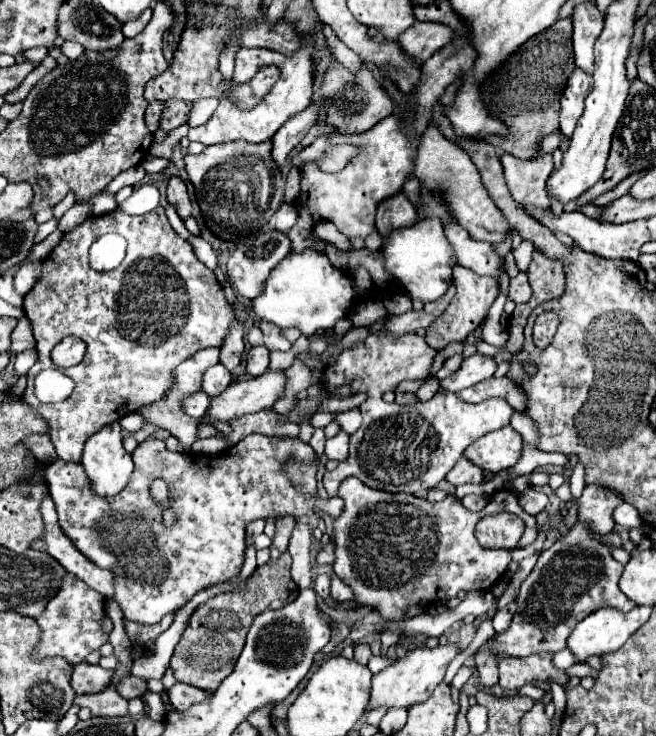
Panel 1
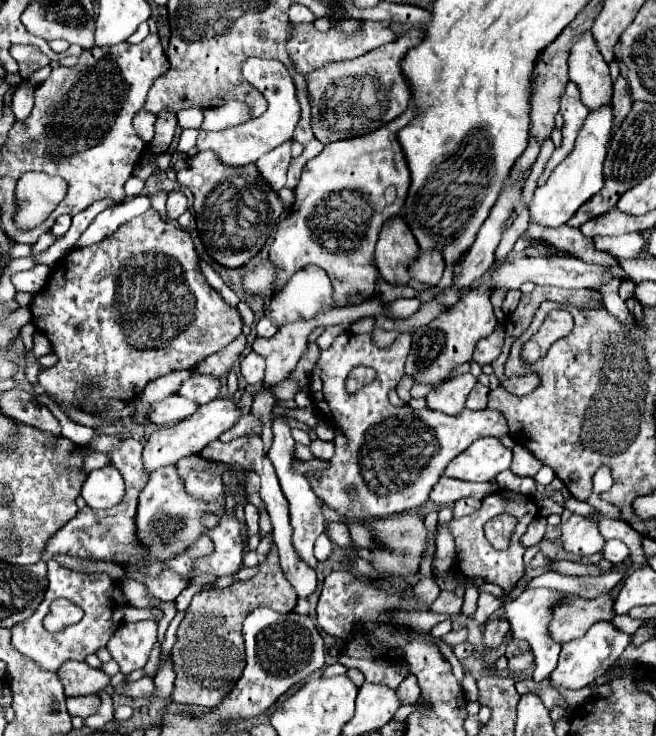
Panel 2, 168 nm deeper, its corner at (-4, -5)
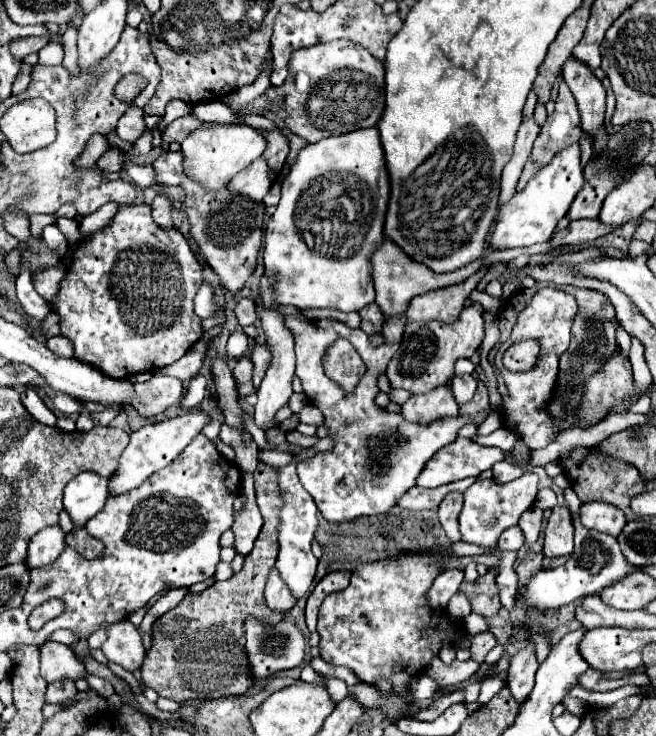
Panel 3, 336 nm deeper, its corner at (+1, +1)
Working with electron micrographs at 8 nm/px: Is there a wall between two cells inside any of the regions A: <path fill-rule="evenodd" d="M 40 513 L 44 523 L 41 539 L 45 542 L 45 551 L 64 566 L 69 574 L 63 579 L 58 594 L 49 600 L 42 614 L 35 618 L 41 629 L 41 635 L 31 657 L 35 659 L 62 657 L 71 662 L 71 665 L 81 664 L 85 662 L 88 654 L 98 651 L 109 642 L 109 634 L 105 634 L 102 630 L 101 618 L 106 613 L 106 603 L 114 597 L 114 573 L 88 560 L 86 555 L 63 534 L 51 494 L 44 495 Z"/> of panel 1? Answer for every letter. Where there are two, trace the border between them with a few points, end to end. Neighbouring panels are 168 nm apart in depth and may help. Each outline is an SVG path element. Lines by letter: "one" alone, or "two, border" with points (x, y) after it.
A: two, border (69, 574), (75, 575), (90, 588), (95, 589), (108, 599)

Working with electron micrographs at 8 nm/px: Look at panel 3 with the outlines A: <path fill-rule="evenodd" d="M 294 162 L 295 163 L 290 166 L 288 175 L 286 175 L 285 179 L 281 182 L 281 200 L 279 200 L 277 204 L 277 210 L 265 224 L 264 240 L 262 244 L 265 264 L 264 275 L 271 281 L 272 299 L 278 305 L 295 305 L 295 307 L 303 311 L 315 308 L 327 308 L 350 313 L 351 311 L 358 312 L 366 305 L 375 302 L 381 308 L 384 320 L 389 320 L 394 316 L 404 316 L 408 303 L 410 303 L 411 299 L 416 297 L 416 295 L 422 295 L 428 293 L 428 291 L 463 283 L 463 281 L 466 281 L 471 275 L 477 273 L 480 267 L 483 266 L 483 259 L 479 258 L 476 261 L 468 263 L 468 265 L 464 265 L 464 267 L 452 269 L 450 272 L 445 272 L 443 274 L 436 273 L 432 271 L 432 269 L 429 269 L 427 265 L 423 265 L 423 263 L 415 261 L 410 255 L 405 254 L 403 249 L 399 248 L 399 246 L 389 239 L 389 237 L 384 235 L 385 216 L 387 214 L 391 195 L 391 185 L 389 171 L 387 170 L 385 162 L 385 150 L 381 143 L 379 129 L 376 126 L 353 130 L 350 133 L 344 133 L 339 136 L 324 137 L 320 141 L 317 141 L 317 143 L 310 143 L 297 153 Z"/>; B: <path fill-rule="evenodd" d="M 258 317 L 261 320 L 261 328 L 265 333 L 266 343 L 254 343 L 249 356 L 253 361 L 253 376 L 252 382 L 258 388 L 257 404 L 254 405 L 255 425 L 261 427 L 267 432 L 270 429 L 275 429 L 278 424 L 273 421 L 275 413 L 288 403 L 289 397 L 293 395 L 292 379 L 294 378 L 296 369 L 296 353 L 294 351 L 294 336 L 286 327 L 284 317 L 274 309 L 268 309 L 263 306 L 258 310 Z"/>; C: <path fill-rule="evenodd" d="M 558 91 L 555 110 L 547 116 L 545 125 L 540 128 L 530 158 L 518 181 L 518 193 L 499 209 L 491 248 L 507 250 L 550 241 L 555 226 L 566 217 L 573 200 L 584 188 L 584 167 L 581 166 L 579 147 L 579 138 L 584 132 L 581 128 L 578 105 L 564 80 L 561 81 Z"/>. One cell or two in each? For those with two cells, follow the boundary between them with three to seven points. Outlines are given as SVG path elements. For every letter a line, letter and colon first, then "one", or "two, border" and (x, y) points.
A: two, border (386, 236), (369, 257), (375, 291), (374, 301)
B: two, border (266, 341), (272, 352), (272, 359), (264, 373), (264, 377), (259, 383), (259, 387)
C: two, border (578, 142), (573, 141), (565, 146), (525, 185), (519, 188)

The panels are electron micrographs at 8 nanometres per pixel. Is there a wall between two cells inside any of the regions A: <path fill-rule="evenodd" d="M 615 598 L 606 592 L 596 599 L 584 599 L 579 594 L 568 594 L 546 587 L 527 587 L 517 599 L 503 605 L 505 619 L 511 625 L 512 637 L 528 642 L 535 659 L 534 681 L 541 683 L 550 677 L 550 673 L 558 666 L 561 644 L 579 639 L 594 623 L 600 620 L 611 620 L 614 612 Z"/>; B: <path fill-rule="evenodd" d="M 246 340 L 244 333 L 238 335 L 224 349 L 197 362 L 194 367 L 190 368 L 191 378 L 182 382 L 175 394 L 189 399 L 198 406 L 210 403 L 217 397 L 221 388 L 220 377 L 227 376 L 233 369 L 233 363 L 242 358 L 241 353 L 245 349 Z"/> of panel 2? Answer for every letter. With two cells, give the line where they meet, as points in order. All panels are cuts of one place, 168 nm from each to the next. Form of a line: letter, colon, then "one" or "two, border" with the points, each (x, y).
A: two, border (574, 595), (568, 602), (558, 605), (552, 611), (548, 623), (550, 637), (560, 644)
B: two, border (192, 373), (211, 374), (219, 378)

